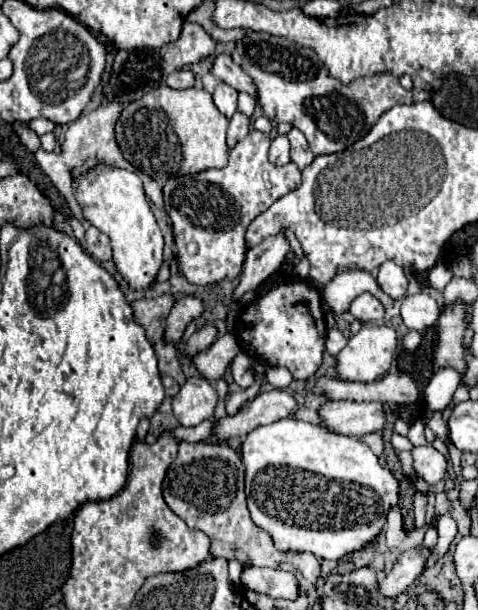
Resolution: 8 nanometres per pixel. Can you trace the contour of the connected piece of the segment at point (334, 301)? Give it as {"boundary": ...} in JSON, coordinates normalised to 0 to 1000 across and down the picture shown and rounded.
{"boundary":[[[722,443],[709,446],[684,469],[680,469],[680,495],[692,502],[692,508],[705,511],[722,511],[734,495],[759,482],[759,479],[776,479],[780,485],[789,485],[805,505],[822,502],[822,489],[810,485],[805,479],[797,479],[789,459],[764,446],[764,443]]]}

